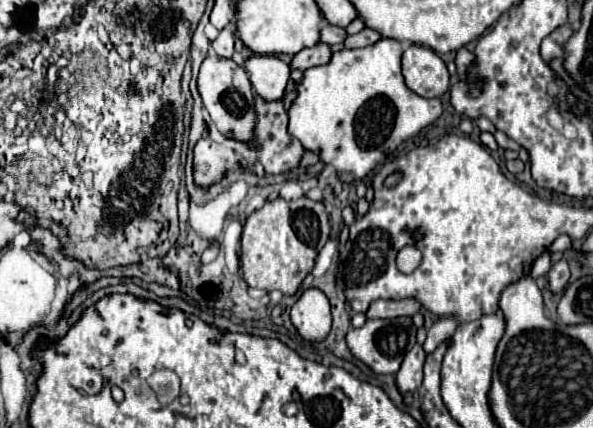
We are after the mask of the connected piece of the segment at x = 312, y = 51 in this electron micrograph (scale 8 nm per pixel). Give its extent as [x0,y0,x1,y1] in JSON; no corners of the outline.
[292,44,332,70]

